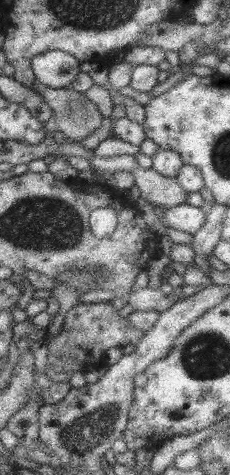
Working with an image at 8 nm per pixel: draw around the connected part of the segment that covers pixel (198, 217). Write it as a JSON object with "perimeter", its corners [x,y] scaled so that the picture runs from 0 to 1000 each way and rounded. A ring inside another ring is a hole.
{"perimeter":[[[787,427],[743,438],[722,438],[691,457],[696,469],[774,486],[848,493],[896,461],[896,440]]]}

